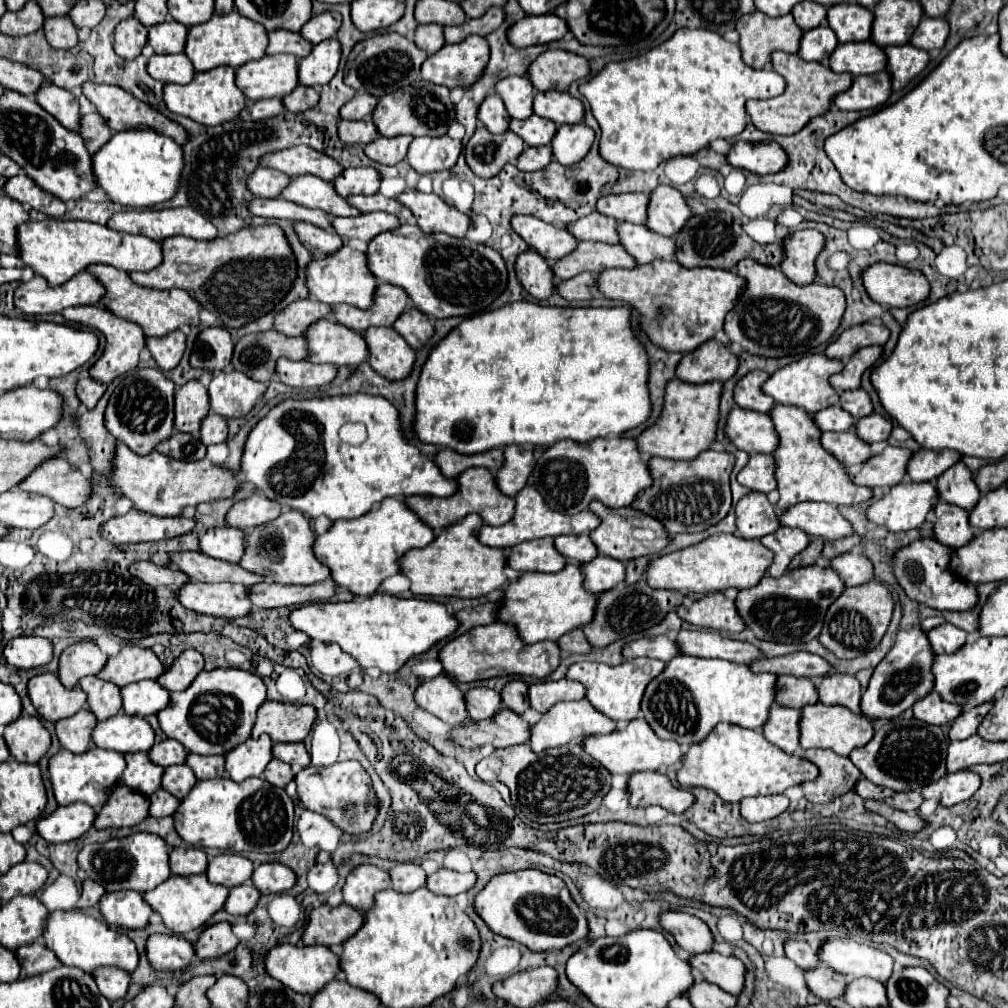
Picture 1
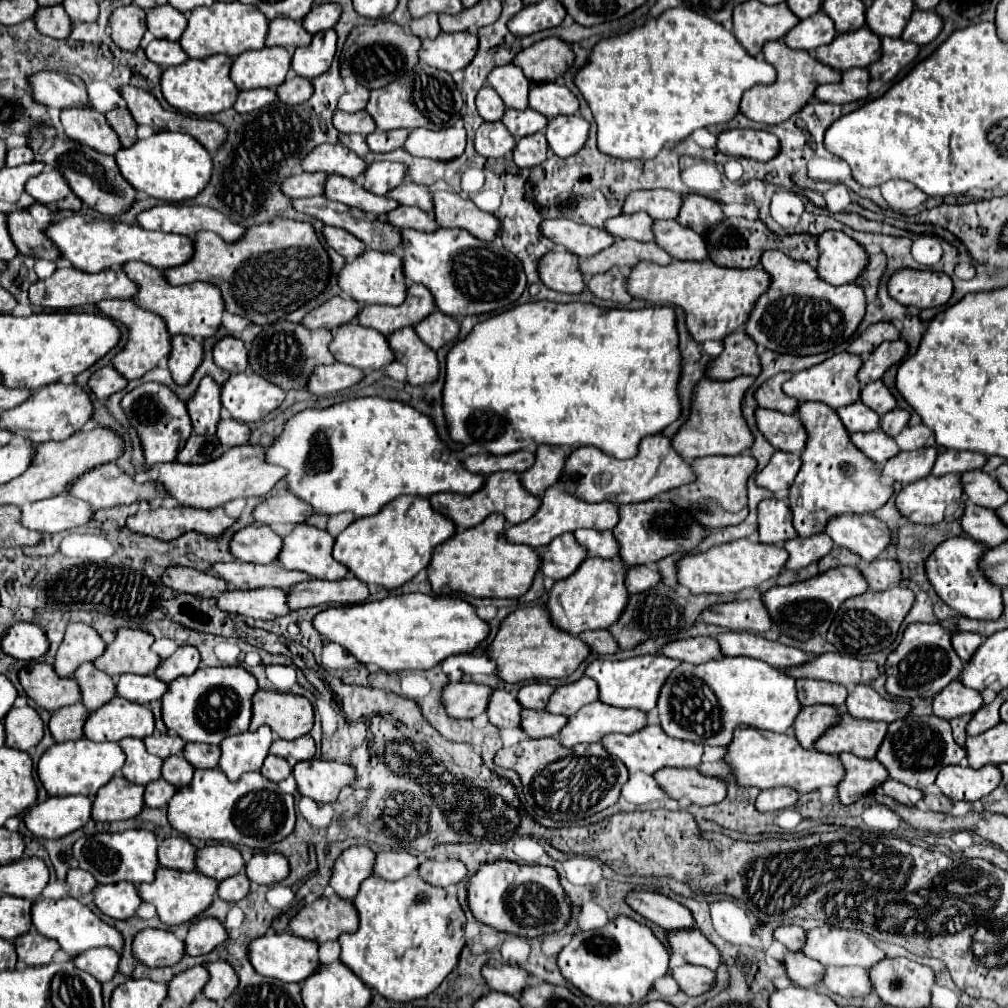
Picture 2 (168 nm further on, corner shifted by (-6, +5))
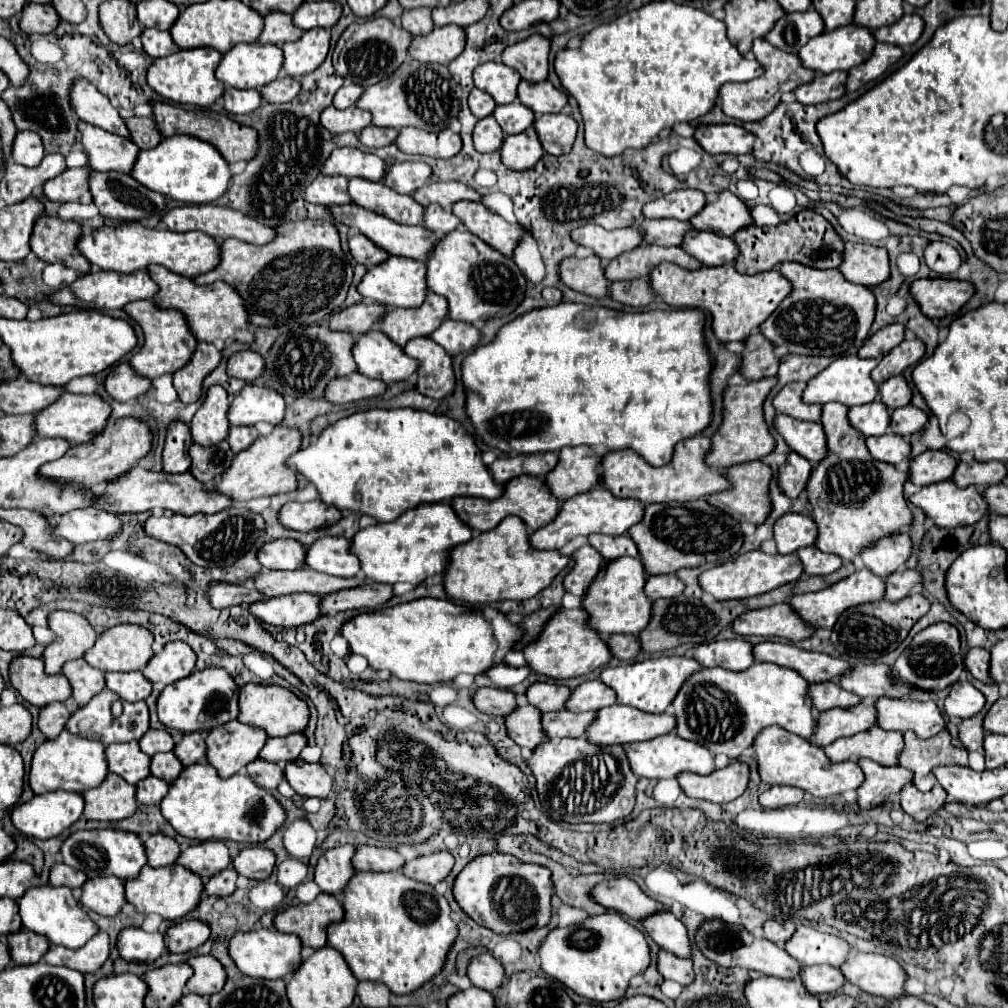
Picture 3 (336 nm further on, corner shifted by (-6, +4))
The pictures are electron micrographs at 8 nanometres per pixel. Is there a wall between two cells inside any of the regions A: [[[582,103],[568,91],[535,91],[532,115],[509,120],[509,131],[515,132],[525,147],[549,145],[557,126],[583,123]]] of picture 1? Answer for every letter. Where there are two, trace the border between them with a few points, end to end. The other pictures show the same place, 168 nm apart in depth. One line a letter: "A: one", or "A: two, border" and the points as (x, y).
A: two, border (532, 113), (549, 119), (556, 127)

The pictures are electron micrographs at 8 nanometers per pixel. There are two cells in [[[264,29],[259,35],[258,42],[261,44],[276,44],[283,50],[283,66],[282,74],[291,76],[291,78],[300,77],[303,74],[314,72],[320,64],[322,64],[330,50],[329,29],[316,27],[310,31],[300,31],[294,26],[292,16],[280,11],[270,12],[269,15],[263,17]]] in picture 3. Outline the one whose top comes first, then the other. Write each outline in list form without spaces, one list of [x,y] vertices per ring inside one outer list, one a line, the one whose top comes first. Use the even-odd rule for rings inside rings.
[[[280,11],[270,12],[263,17],[264,29],[259,35],[261,44],[276,44],[282,47],[284,42],[295,42],[300,38],[302,31],[294,26],[292,16]]]
[[[316,27],[302,31],[295,42],[284,42],[282,74],[295,78],[314,72],[329,53],[330,35],[329,29]]]

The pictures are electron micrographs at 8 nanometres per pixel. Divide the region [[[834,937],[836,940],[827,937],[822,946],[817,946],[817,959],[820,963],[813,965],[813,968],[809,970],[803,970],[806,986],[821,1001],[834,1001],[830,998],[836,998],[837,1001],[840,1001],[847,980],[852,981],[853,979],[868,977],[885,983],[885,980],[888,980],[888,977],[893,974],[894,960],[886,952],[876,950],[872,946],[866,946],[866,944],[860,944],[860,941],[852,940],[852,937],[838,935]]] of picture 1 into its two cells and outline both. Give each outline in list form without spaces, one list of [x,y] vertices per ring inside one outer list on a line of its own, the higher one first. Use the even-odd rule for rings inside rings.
[[[834,936],[836,940],[832,940],[827,937],[826,942],[822,946],[817,946],[817,959],[833,971],[843,975],[849,981],[862,977],[872,978],[885,983],[888,977],[891,976],[892,966],[894,966],[894,960],[882,952],[882,950],[876,950],[872,946],[866,946],[866,944],[860,944],[857,940],[852,940],[852,937]]]
[[[823,963],[813,965],[813,968],[804,971],[806,986],[810,992],[821,1001],[832,1002],[841,999],[842,990],[845,989],[846,979]]]

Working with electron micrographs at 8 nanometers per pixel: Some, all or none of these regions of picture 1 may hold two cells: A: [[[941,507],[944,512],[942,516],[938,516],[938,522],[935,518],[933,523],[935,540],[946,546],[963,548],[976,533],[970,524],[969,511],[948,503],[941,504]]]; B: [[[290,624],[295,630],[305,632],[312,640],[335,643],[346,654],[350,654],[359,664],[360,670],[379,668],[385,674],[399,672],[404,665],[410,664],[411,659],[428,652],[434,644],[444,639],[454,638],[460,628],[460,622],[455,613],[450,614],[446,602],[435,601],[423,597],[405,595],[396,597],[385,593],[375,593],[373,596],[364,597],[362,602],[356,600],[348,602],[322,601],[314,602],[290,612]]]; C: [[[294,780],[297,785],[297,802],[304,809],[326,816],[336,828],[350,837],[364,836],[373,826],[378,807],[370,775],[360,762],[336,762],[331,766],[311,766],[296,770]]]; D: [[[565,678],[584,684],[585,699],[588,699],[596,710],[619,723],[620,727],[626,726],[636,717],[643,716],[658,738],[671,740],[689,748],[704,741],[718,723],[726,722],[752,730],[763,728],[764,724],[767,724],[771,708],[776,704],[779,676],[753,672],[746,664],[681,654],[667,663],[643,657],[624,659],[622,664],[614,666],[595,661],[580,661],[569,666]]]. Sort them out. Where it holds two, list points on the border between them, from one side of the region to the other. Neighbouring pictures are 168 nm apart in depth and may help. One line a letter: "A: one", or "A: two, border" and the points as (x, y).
A: one
B: one
C: one
D: two, border (666, 663), (659, 674), (645, 687), (640, 700), (640, 715)

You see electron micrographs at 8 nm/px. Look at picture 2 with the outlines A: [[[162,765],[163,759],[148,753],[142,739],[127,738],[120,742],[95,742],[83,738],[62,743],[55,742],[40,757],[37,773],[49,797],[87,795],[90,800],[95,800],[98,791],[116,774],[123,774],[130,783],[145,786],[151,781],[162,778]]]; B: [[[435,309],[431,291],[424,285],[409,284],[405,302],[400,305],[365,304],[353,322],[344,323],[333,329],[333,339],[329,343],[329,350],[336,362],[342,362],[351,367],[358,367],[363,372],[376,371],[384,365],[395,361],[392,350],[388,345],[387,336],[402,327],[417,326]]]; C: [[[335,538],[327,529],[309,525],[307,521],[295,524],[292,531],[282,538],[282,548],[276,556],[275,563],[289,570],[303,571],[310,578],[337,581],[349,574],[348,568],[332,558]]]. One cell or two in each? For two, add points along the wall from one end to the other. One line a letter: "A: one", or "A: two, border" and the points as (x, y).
A: two, border (118, 742), (117, 744), (125, 755), (125, 761), (121, 766), (120, 772)
B: two, border (355, 319), (359, 324), (375, 328), (386, 336)
C: one

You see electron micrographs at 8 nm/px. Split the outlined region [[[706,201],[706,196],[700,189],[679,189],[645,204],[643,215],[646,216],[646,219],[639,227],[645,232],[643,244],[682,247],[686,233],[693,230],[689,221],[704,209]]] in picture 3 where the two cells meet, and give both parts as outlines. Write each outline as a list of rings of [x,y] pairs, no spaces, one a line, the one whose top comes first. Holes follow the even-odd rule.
[[[700,189],[674,190],[644,205],[646,219],[676,219],[690,221],[706,206],[706,196]]]
[[[644,219],[639,227],[645,232],[643,244],[682,247],[686,233],[693,230],[689,221]]]

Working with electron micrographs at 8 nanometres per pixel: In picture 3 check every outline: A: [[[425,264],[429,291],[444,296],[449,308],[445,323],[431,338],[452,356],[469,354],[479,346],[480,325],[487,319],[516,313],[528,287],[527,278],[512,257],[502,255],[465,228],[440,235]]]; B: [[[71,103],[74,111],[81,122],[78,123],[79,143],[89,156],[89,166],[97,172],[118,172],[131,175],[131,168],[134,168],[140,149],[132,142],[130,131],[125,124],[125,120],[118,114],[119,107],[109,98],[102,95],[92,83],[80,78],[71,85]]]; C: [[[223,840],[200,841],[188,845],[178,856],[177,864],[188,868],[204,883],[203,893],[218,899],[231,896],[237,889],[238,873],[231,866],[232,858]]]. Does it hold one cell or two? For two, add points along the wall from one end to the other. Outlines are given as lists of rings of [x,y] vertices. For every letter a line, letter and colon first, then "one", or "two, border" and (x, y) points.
A: two, border (448, 317), (464, 321), (479, 326)
B: two, border (81, 121), (92, 123), (107, 131), (130, 139)
C: two, border (230, 864), (222, 871), (212, 875), (204, 883)

